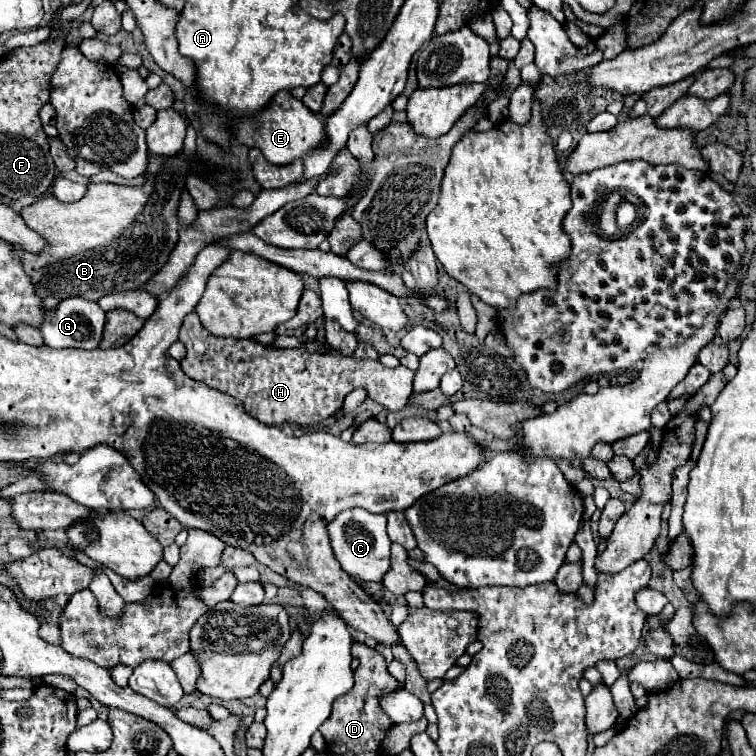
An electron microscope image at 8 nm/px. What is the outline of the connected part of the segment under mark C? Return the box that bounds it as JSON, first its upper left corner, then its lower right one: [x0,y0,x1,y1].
[327,508,389,582]

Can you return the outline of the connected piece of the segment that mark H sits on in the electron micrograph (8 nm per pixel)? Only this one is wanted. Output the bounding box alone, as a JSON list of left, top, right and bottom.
[179,312,413,426]

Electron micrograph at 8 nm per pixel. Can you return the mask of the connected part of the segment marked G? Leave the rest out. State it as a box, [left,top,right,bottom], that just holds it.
[39,298,105,350]

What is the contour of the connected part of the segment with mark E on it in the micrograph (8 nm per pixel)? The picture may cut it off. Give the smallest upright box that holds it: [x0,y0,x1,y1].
[235,90,327,166]

